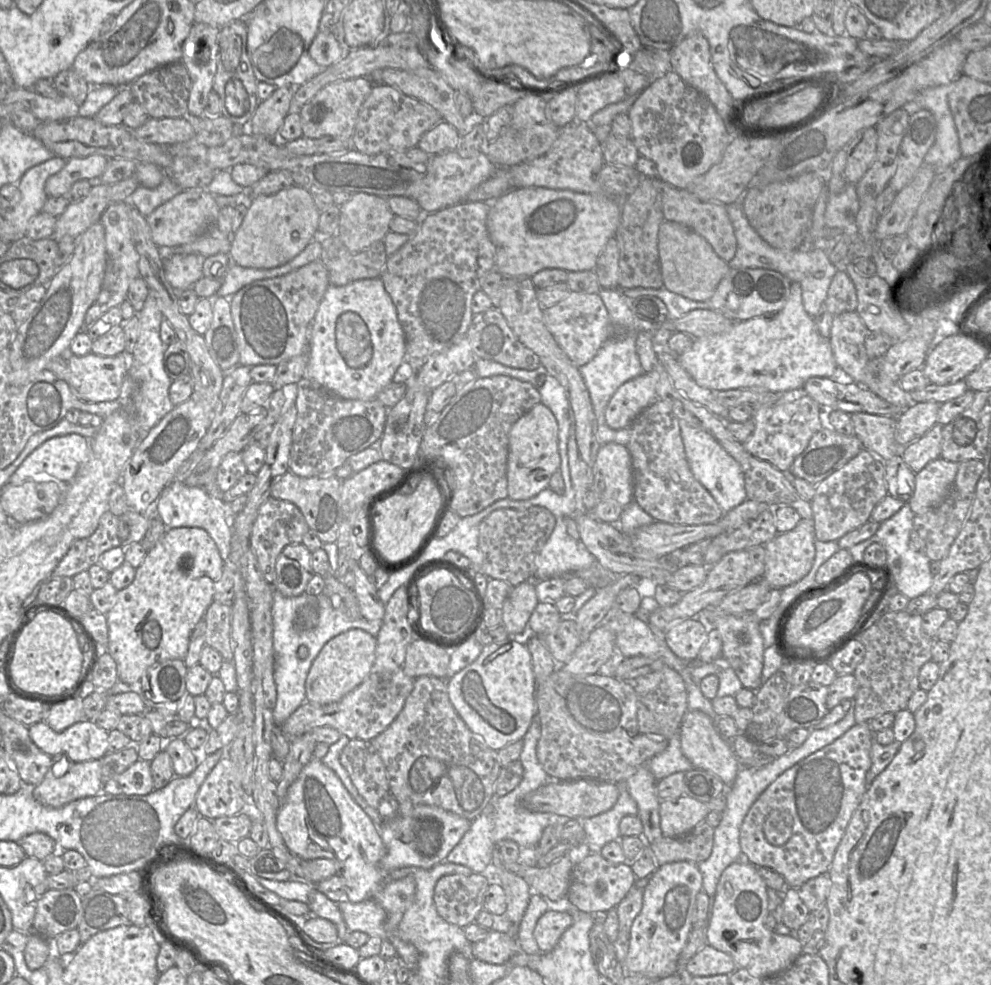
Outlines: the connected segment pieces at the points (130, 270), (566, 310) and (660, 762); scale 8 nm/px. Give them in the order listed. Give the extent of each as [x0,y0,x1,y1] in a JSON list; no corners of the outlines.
[[82,201,140,330],[543,292,615,367],[645,733,694,781]]

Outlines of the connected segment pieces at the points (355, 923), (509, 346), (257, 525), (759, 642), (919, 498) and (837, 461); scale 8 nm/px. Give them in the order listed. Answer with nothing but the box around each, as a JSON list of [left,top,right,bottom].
[[338,900,387,940],[465,308,541,371],[250,497,309,583],[709,614,764,691],[908,457,958,515],[788,426,862,486]]

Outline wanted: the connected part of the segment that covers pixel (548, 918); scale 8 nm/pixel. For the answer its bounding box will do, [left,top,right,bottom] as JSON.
[534,911,573,953]

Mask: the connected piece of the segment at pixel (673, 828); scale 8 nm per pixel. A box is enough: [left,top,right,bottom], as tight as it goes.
[659,796,709,837]

